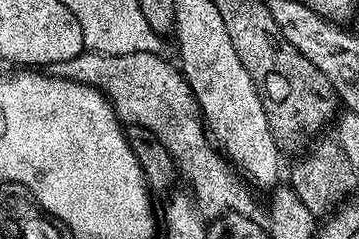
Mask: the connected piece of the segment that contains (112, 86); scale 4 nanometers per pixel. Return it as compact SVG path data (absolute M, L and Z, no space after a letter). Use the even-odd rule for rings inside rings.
M84 50L71 60L55 64L53 72L56 77L70 78L72 82L82 82L100 90L113 103L113 110L122 123L155 132L155 136L159 136L159 140L171 152L182 177L185 176L202 219L212 220L230 212L250 216L258 213L253 203L254 191L211 141L195 96L184 74L174 63L167 62L153 50L123 54Z

